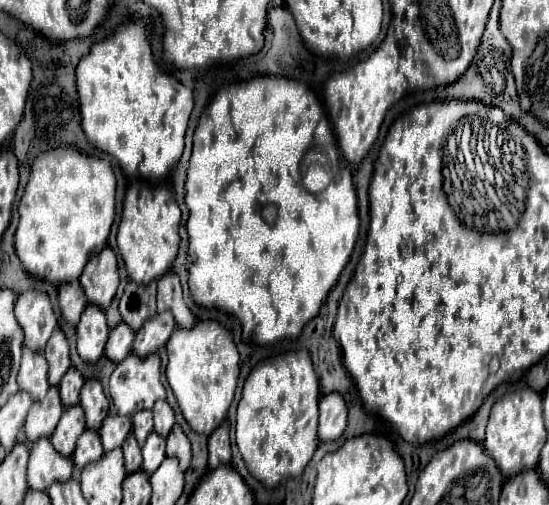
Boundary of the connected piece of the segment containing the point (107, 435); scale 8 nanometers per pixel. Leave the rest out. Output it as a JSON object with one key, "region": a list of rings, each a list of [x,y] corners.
{"region":[[[120,414],[106,416],[102,426],[100,426],[100,430],[98,430],[104,450],[108,452],[112,448],[122,446],[124,438],[130,434],[130,430],[132,430],[132,422],[130,422],[128,416],[120,416]]]}

